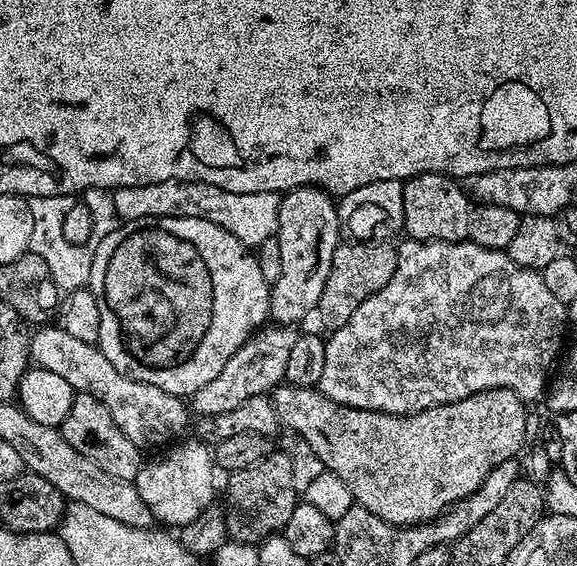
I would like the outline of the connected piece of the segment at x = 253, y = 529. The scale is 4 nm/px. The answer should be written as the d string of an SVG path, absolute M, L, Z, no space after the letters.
M271 451L260 462L229 473L226 484L226 531L231 541L257 546L268 536L281 533L300 494L292 486L292 462L284 451Z

